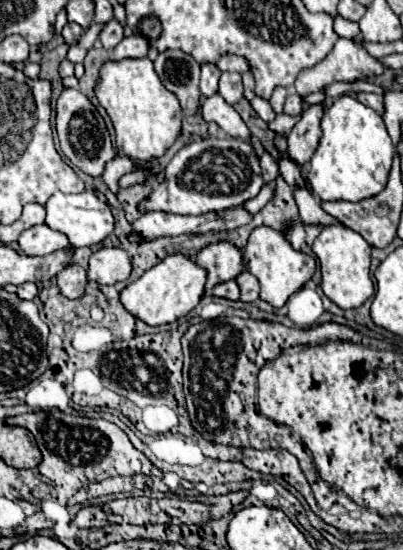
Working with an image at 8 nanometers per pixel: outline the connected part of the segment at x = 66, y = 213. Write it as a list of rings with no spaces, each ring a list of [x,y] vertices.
[[[88,190],[80,194],[54,192],[50,200],[44,204],[44,208],[46,208],[46,224],[52,230],[66,234],[70,244],[76,248],[100,244],[114,230],[114,218],[112,218],[110,206],[104,200],[100,200],[94,192],[88,192]]]

